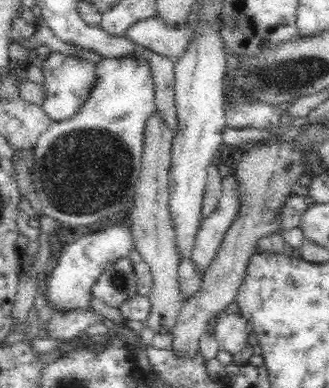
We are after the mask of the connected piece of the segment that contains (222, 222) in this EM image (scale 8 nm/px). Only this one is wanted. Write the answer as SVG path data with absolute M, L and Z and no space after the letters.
M232 175L226 176L222 180L222 196L220 196L216 210L208 218L201 221L200 230L198 230L194 250L190 258L196 273L202 277L202 280L205 278L210 264L214 261L224 233L236 211L235 182L233 182Z

